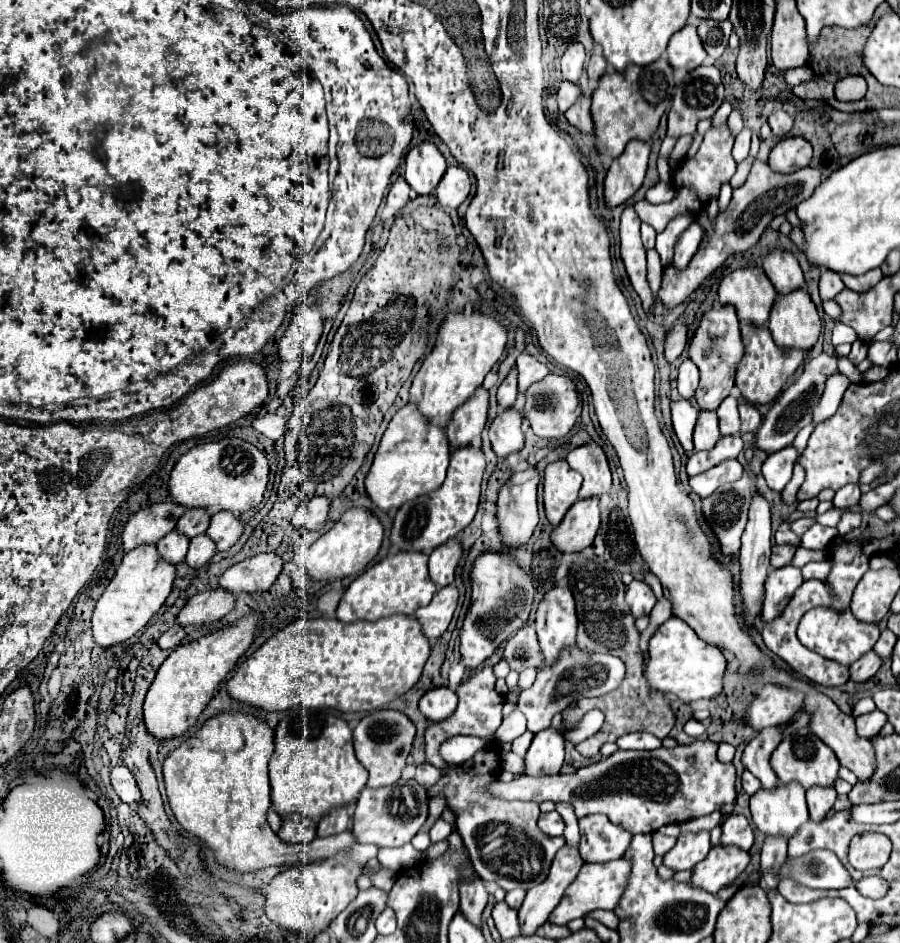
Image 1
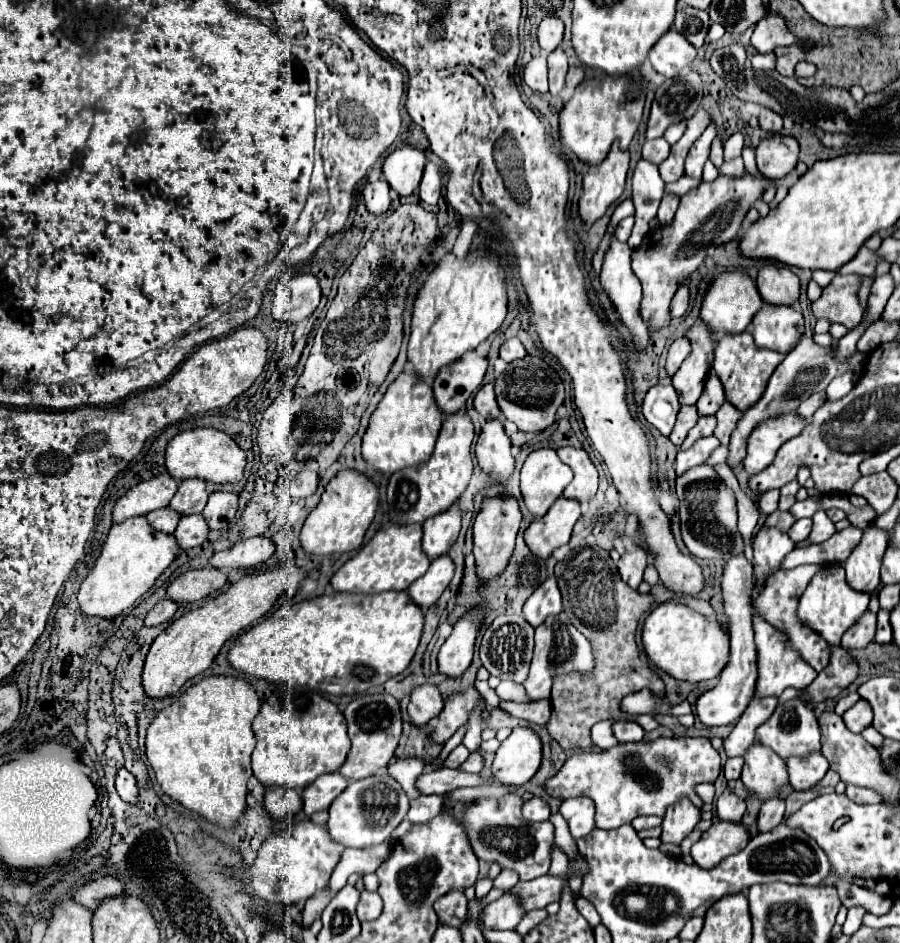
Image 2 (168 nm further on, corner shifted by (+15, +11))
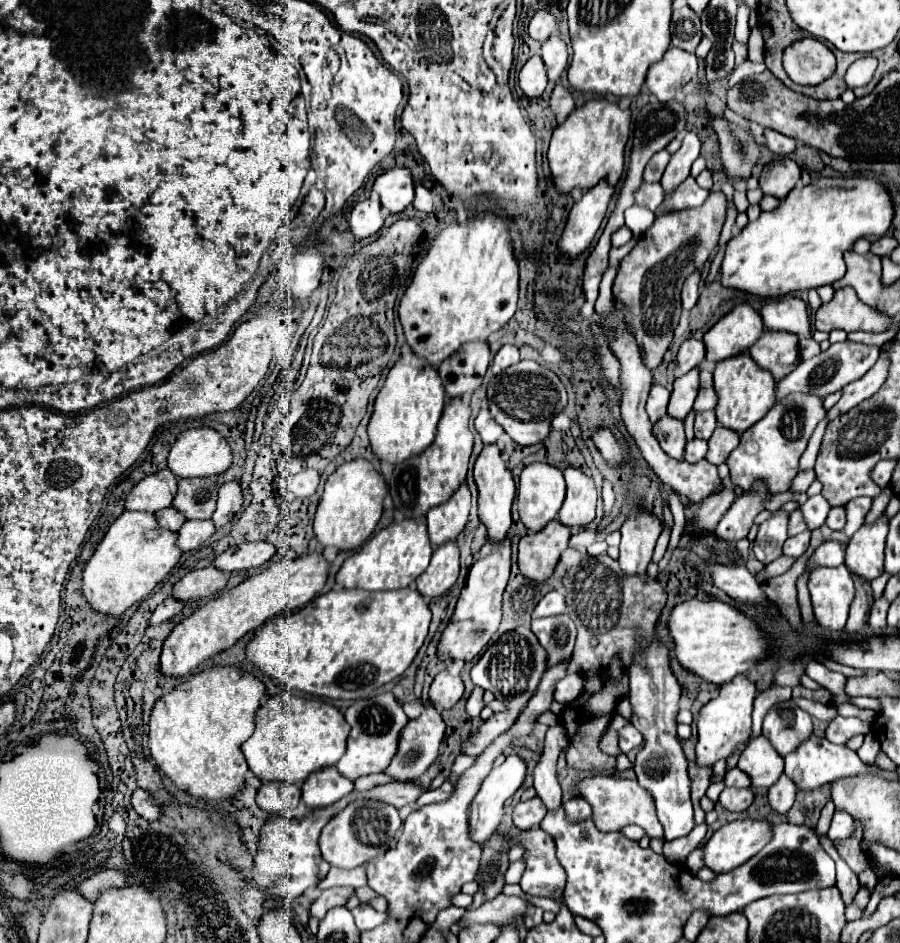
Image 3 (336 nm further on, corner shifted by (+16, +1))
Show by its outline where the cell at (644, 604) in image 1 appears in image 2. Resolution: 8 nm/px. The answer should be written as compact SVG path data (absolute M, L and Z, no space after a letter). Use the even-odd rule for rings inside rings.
M639 548L637 552L631 552L631 554L623 554L621 560L617 562L621 580L625 580L625 584L629 584L635 590L639 588L639 584L643 580L645 566L647 566L647 556L645 556L643 548Z

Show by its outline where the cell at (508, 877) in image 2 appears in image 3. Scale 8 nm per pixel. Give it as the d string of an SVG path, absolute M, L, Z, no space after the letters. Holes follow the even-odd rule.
M520 858L520 860L516 860L516 862L510 864L510 868L506 872L506 882L508 884L518 884L522 872L524 872L524 858Z

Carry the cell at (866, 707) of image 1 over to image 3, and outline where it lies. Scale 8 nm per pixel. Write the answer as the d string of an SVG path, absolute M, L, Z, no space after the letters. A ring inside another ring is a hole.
M838 716L832 720L826 728L826 740L832 744L846 744L852 736L856 734L868 734L870 732L870 722L864 722L860 718L844 718Z

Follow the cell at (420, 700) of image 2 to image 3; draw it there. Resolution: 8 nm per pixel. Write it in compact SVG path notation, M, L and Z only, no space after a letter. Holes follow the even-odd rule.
M426 704L424 712L416 720L410 720L404 726L402 736L400 736L400 744L398 744L398 750L392 756L392 760L390 760L390 764L388 764L388 768L384 772L388 776L392 776L396 782L412 782L412 780L420 778L436 762L436 758L440 756L442 738L444 738L442 716L438 714L438 710L432 704Z

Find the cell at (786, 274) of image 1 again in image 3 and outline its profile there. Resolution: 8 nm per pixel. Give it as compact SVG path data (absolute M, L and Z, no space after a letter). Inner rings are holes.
M776 298L766 302L760 312L766 330L770 332L790 332L796 336L810 336L810 318L806 304L800 298Z

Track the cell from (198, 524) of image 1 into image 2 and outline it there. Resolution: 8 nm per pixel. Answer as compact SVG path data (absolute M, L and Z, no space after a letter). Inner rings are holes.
M183 480L179 484L177 494L171 498L169 508L179 512L181 516L199 514L205 508L207 498L209 498L209 492L203 480Z

